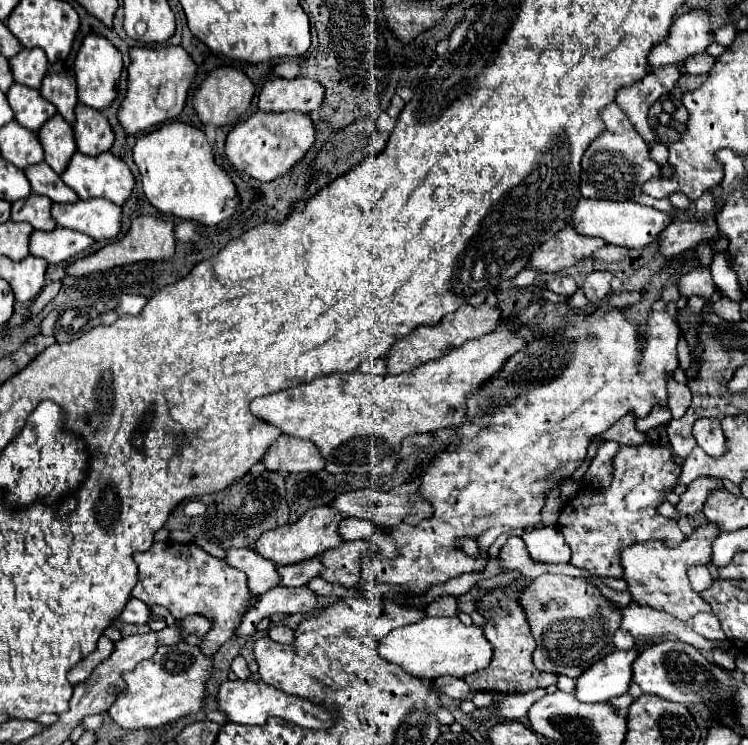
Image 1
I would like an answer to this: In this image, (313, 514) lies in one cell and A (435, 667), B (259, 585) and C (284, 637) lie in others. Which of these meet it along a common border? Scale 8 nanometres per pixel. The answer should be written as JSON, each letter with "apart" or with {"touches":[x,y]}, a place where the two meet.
{"A":"apart","B":{"touches":[263,556]},"C":"apart"}

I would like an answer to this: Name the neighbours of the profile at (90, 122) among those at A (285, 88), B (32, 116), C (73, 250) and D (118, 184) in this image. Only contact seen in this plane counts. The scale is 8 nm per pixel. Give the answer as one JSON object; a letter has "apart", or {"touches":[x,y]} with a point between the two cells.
{"A":"apart","B":"apart","C":"apart","D":{"touches":[92,155]}}

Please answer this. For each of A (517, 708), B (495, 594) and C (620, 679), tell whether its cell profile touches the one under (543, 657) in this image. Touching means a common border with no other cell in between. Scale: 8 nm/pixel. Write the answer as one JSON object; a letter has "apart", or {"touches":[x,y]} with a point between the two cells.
{"A":"apart","B":{"touches":[527,616]},"C":{"touches":[594,662]}}

